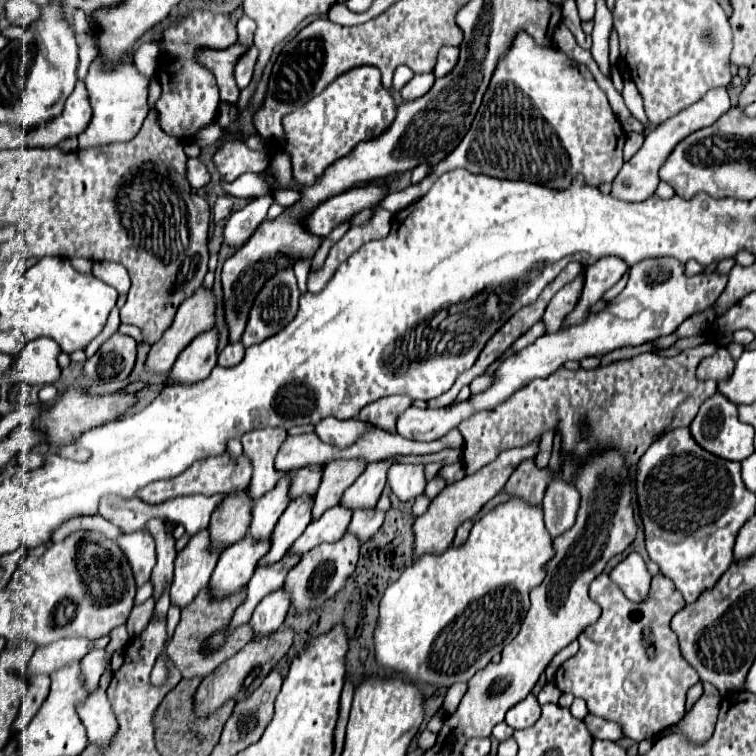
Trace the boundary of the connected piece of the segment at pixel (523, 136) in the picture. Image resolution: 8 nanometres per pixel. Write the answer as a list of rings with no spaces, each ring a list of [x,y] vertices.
[[[517,32],[515,42],[505,52],[505,56],[501,56],[497,62],[489,88],[483,96],[483,104],[469,132],[465,134],[465,140],[461,140],[461,144],[453,150],[453,154],[449,154],[443,160],[443,164],[435,166],[433,176],[425,178],[417,186],[405,188],[403,192],[389,194],[381,202],[381,206],[387,208],[391,214],[407,208],[409,204],[425,196],[425,192],[433,186],[433,182],[441,176],[441,172],[447,172],[453,168],[465,168],[473,174],[487,174],[493,178],[525,180],[525,182],[549,186],[555,190],[567,188],[573,176],[583,174],[587,184],[599,186],[603,182],[613,182],[613,178],[621,170],[623,142],[625,142],[625,134],[621,130],[621,124],[617,116],[613,114],[605,92],[599,88],[591,72],[585,66],[579,66],[577,62],[569,60],[563,52],[557,52],[557,48],[539,46],[527,32]]]

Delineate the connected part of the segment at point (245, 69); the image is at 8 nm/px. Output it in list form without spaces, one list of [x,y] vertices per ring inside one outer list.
[[[252,45],[245,53],[245,56],[241,56],[235,65],[234,77],[237,86],[239,86],[241,90],[251,84],[251,78],[253,78],[253,70],[255,70],[255,62],[257,62],[258,55],[258,49]]]

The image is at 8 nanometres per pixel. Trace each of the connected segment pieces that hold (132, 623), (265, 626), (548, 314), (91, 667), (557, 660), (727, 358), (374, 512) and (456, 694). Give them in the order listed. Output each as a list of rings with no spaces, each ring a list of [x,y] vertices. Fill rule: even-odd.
[[[151,596],[149,600],[145,600],[143,604],[133,606],[131,616],[129,616],[129,620],[127,620],[127,630],[129,630],[129,636],[131,636],[131,638],[137,638],[137,636],[143,632],[143,628],[147,626],[147,622],[149,622],[149,618],[151,618],[151,614],[153,614],[153,608],[155,608],[153,596]]]
[[[279,588],[277,592],[267,594],[257,604],[257,608],[255,608],[253,616],[251,616],[255,638],[261,638],[261,636],[265,636],[269,632],[275,632],[283,624],[289,606],[291,606],[291,596],[289,596],[287,590]]]
[[[583,276],[575,278],[573,282],[565,284],[555,296],[553,300],[549,302],[547,310],[545,310],[545,316],[543,316],[543,322],[547,326],[547,332],[555,332],[563,326],[563,320],[565,316],[575,310],[579,298],[581,298],[581,290],[583,290]]]
[[[91,650],[81,660],[81,678],[83,678],[85,688],[89,688],[89,692],[93,688],[97,688],[99,678],[107,670],[107,666],[109,666],[109,660],[107,660],[107,652],[105,650]]]
[[[577,640],[575,642],[571,642],[567,648],[563,648],[555,658],[553,658],[553,662],[551,662],[551,666],[553,668],[559,668],[565,660],[569,660],[569,658],[573,658],[575,654],[577,654],[577,650],[579,650],[579,644],[577,644]]]
[[[719,348],[713,356],[701,360],[699,368],[697,368],[697,378],[699,380],[727,380],[729,374],[733,372],[733,366],[735,366],[735,360],[731,358],[731,354],[727,352],[727,348]]]
[[[361,508],[353,512],[353,520],[349,524],[349,532],[357,534],[361,542],[367,542],[383,524],[385,512],[377,510],[377,508]]]
[[[456,683],[449,688],[443,703],[446,715],[451,715],[456,711],[467,688],[467,683]]]

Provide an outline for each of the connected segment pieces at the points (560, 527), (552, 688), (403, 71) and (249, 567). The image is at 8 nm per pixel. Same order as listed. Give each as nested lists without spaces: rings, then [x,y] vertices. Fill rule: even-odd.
[[[556,432],[553,439],[553,450],[549,460],[549,476],[551,482],[545,490],[543,498],[543,512],[545,512],[545,526],[553,538],[569,530],[575,522],[575,512],[579,508],[579,492],[573,484],[561,478],[560,462],[560,433]]]
[[[545,684],[543,690],[539,692],[537,700],[541,706],[543,704],[557,704],[559,696],[561,696],[561,690],[555,684]]]
[[[399,66],[399,68],[395,70],[395,76],[393,76],[393,88],[395,88],[395,90],[401,90],[401,88],[411,80],[411,78],[413,78],[411,68]]]
[[[251,536],[227,546],[213,570],[209,588],[213,592],[235,592],[243,588],[251,580],[257,562],[269,552],[269,546],[271,538],[255,540]]]

